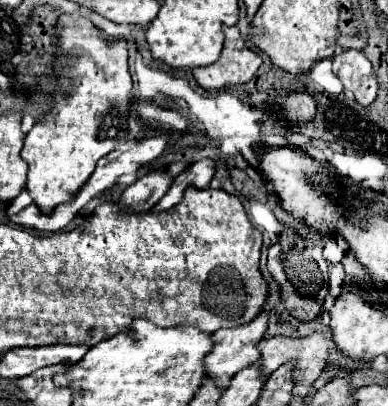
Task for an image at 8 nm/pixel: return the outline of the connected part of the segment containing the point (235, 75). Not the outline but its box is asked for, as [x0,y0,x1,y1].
[193,25,261,89]

